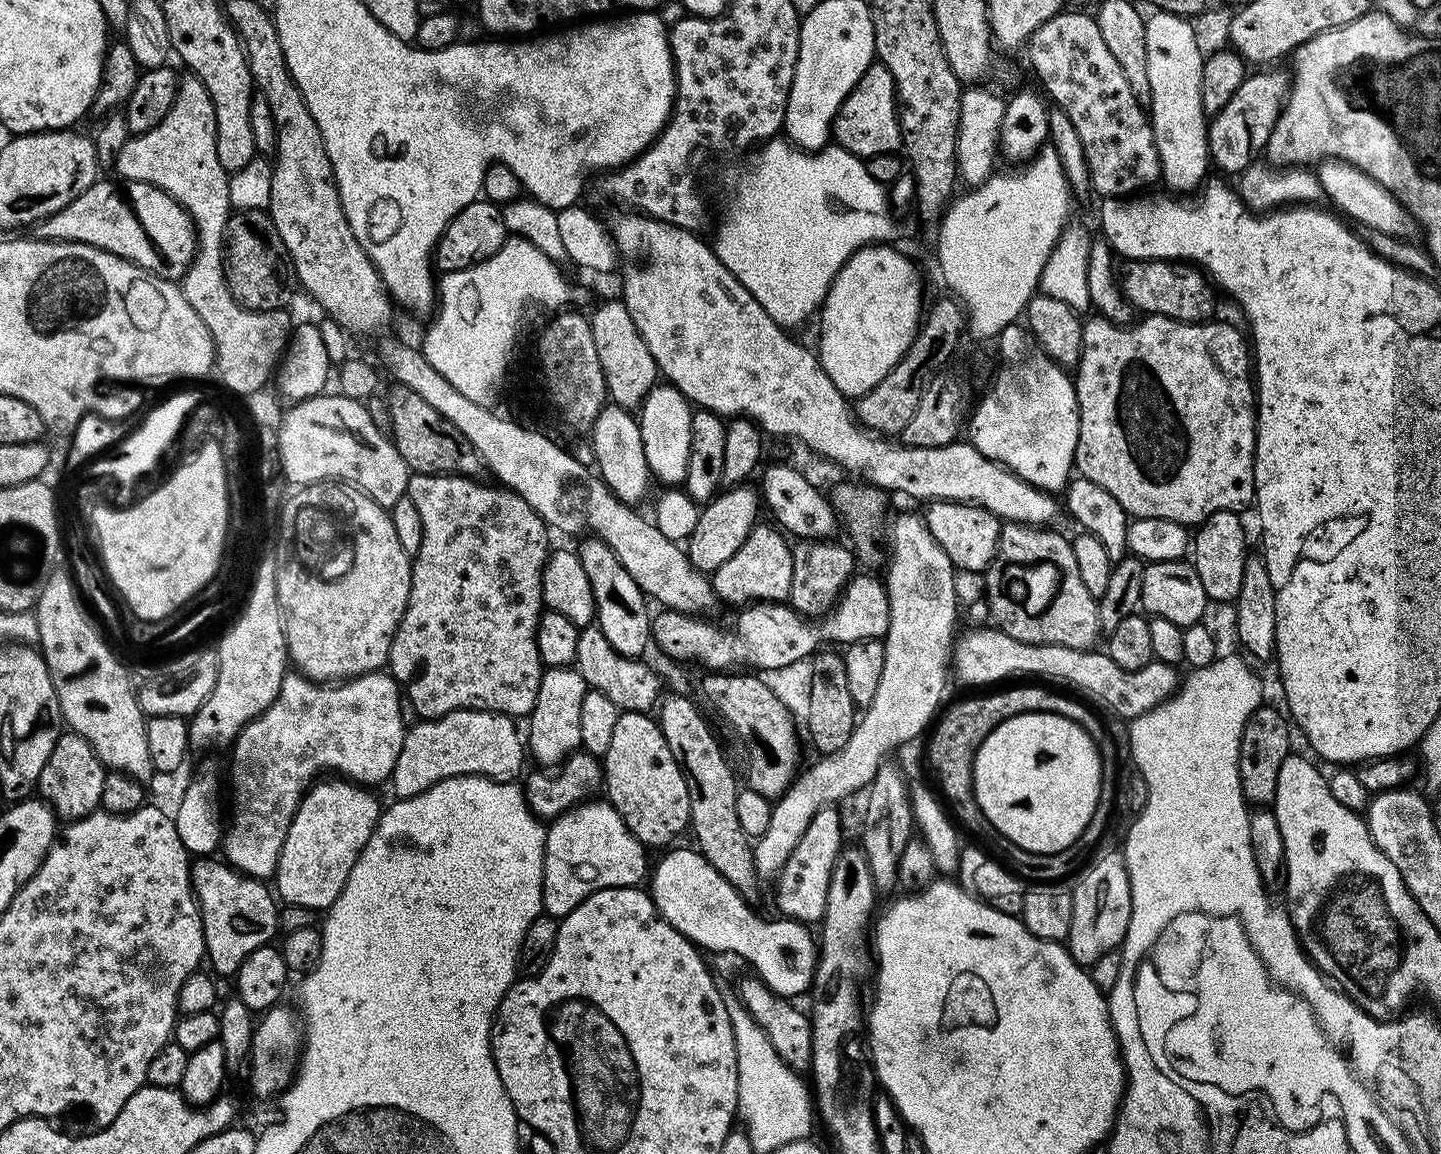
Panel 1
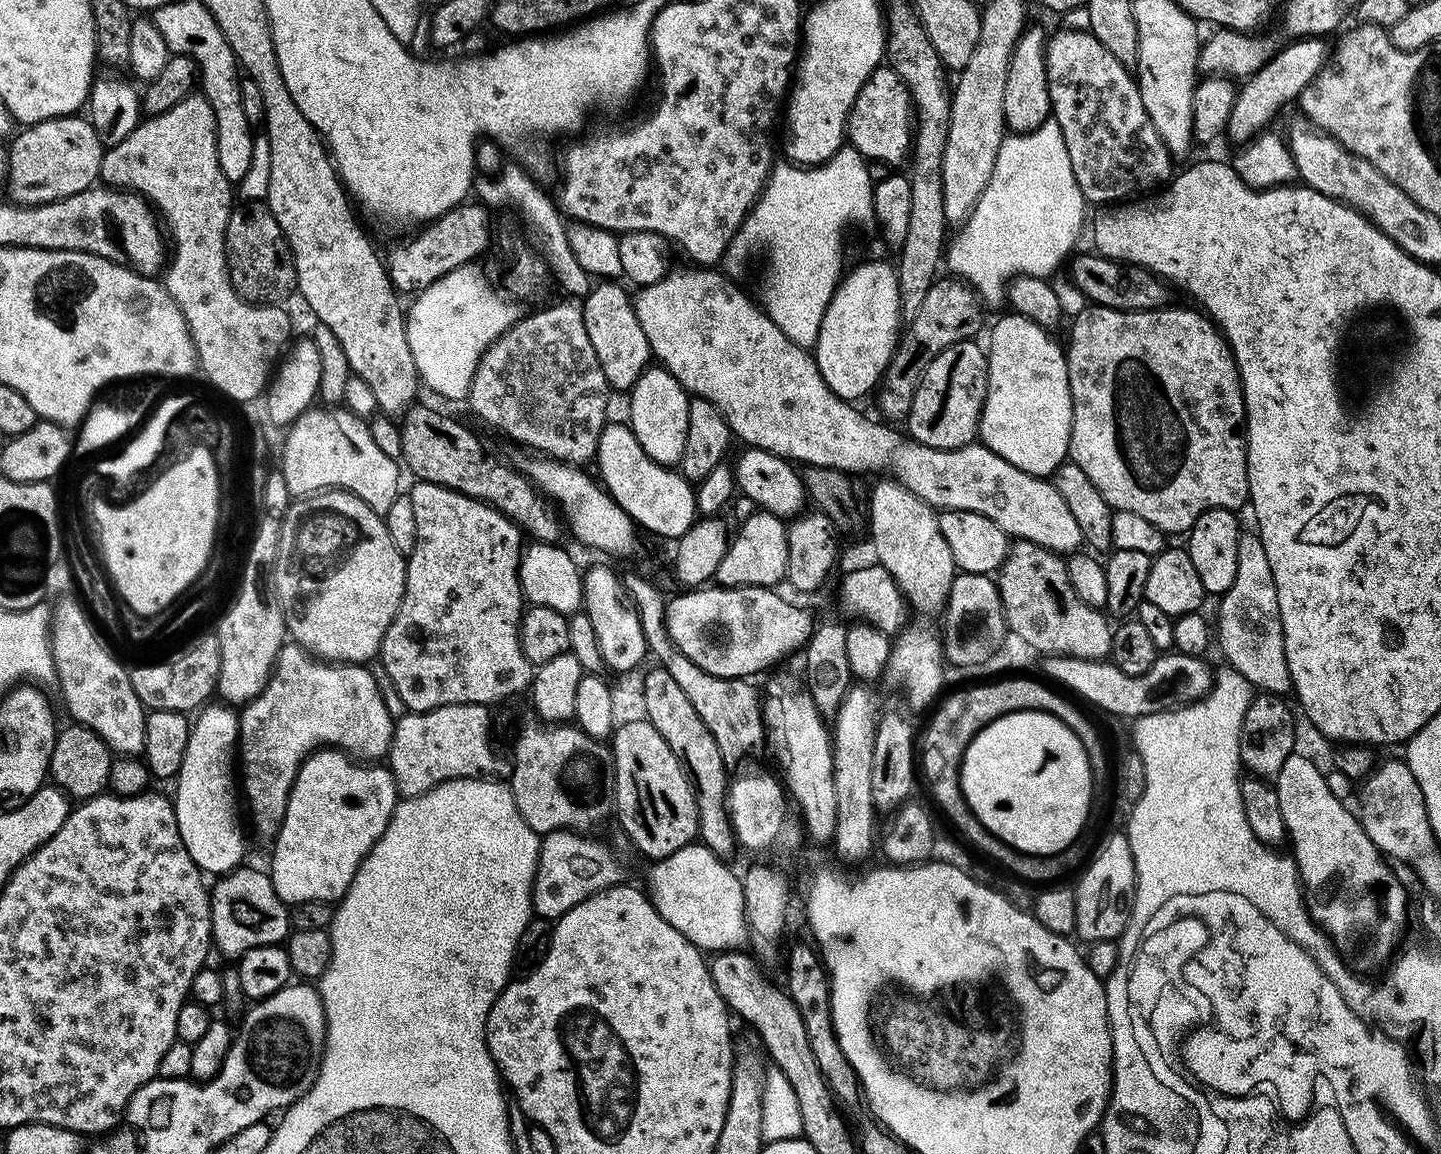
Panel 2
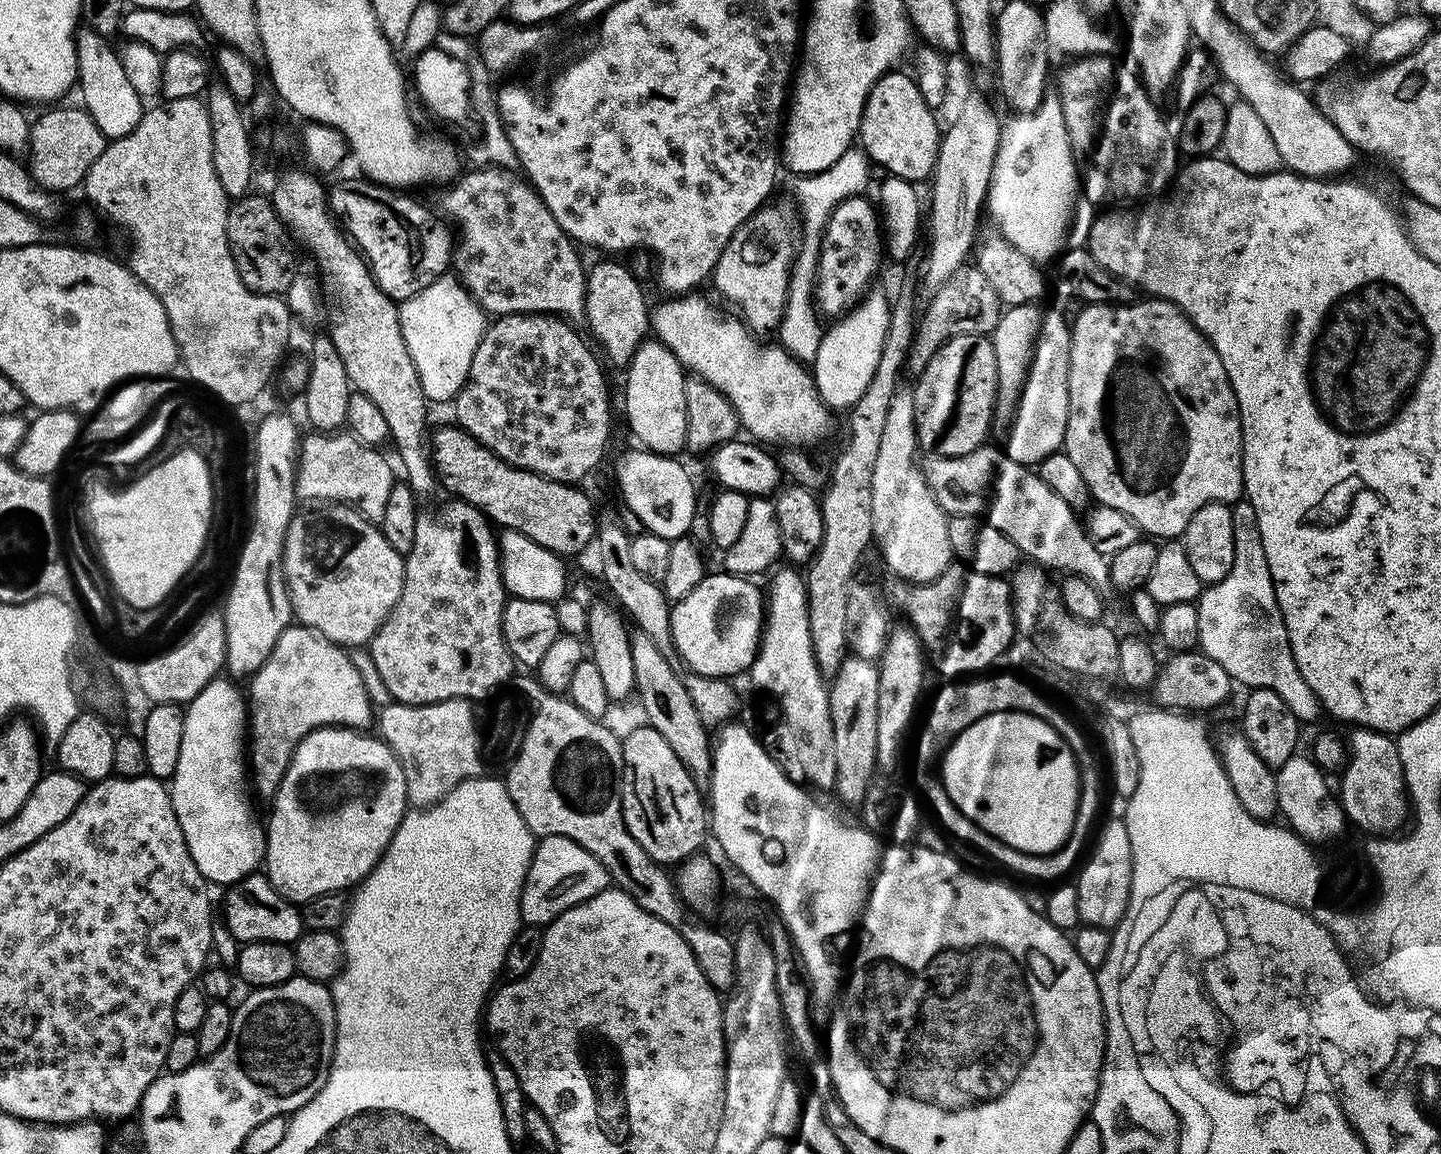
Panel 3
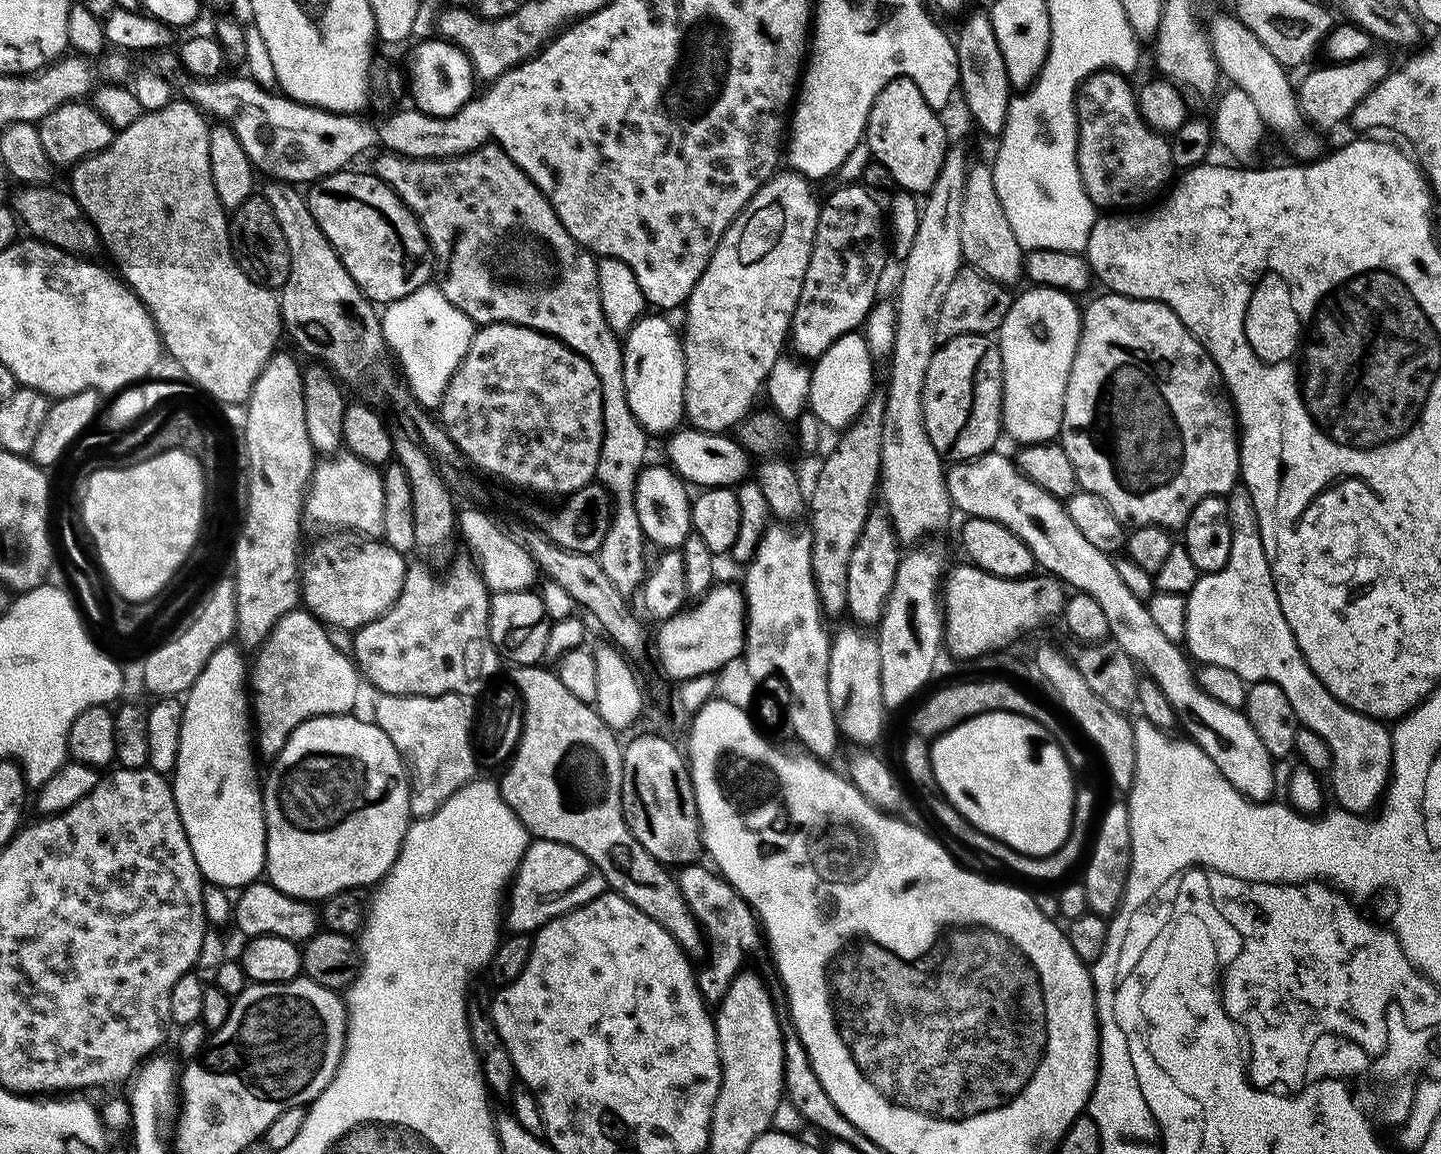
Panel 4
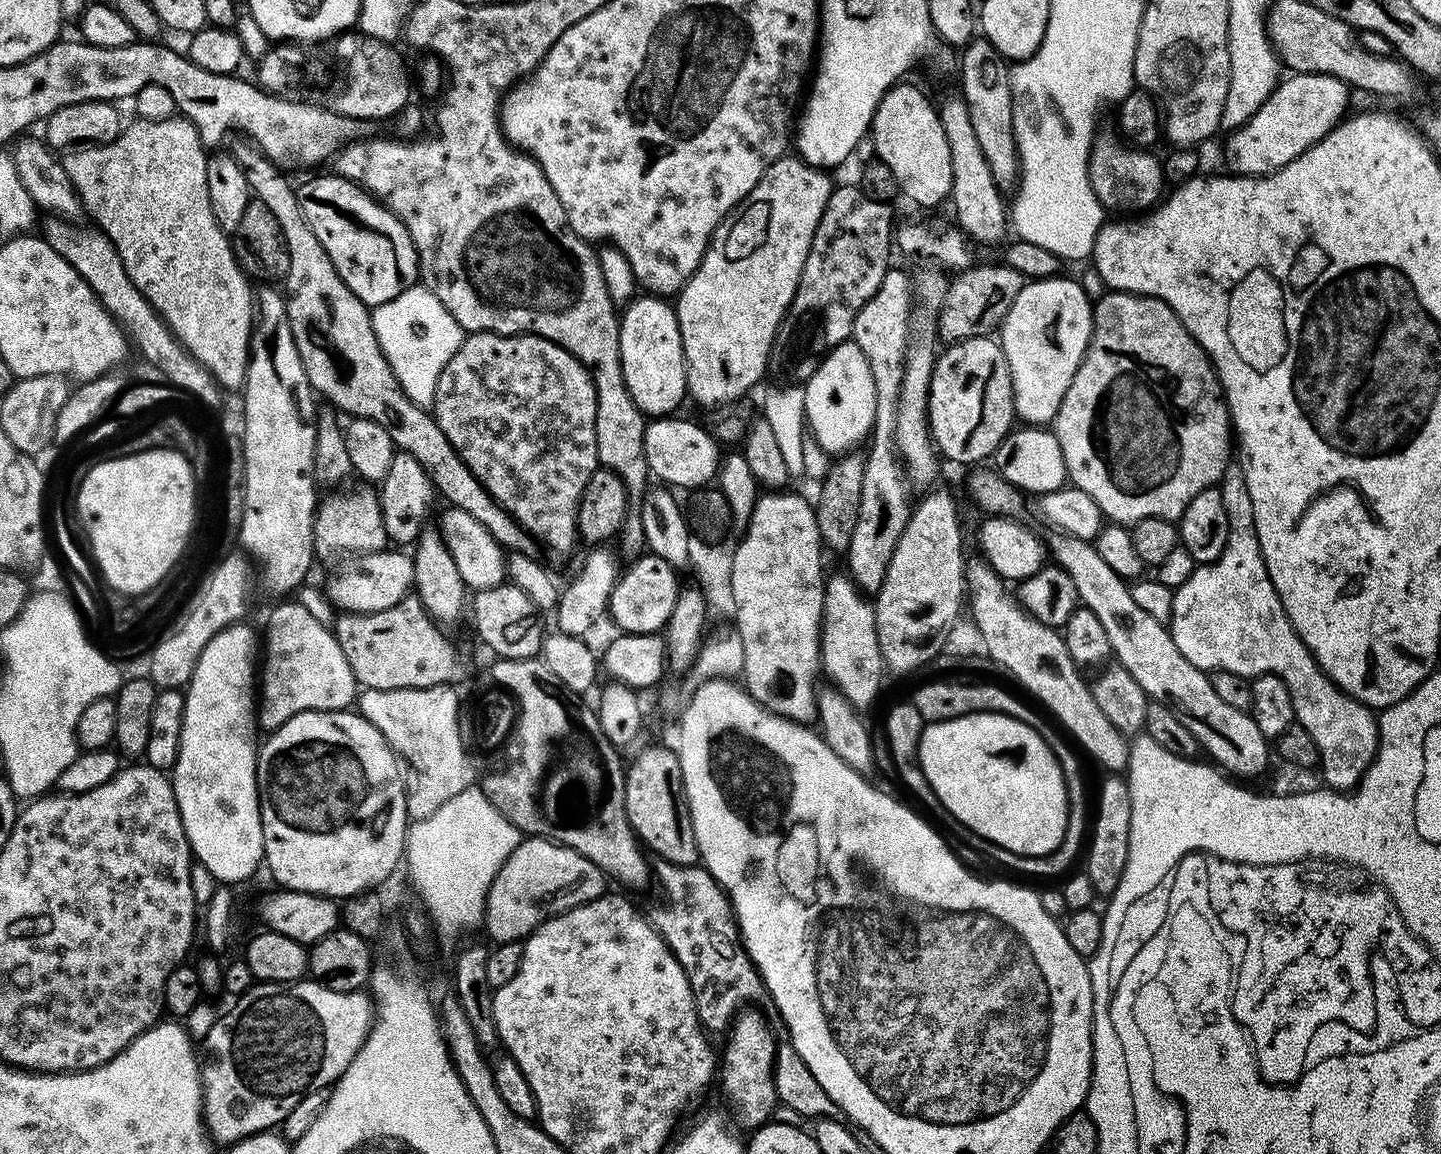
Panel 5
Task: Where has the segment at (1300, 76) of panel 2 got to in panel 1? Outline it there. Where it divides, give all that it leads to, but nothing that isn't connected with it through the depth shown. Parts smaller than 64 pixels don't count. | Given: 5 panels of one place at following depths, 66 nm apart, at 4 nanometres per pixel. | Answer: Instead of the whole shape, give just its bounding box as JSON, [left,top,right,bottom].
[1208,70,1290,174]

